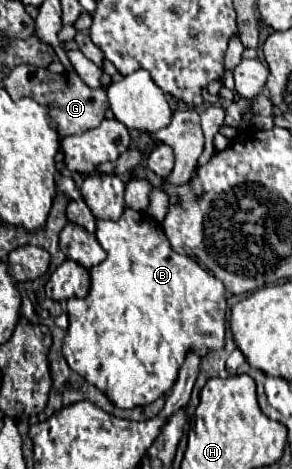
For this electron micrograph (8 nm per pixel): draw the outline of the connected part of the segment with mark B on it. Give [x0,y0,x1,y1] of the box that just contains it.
[63,208,227,408]

